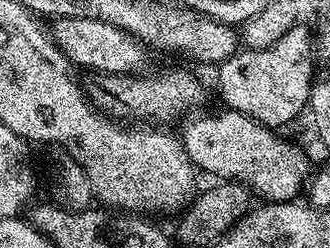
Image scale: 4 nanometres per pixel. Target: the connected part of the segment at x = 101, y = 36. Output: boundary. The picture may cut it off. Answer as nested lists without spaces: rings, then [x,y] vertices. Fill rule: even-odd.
[[[58,16],[51,21],[50,35],[62,54],[77,69],[89,68],[92,74],[126,76],[141,71],[144,64],[145,45],[136,40],[126,30],[110,22],[85,16]]]

